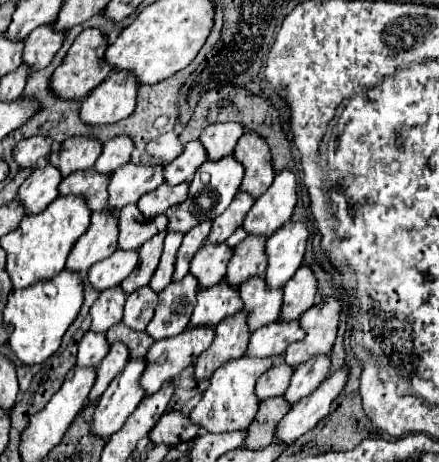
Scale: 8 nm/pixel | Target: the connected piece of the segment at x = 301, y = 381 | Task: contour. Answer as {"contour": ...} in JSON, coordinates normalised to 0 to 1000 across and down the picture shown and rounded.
{"contour":[[[747,768],[715,773],[702,786],[674,794],[670,812],[661,820],[661,838],[647,851],[647,864],[661,877],[674,877],[683,864],[702,859],[706,851],[715,851],[715,842],[724,842],[724,833],[743,820],[747,803],[752,803],[752,773]]]}

